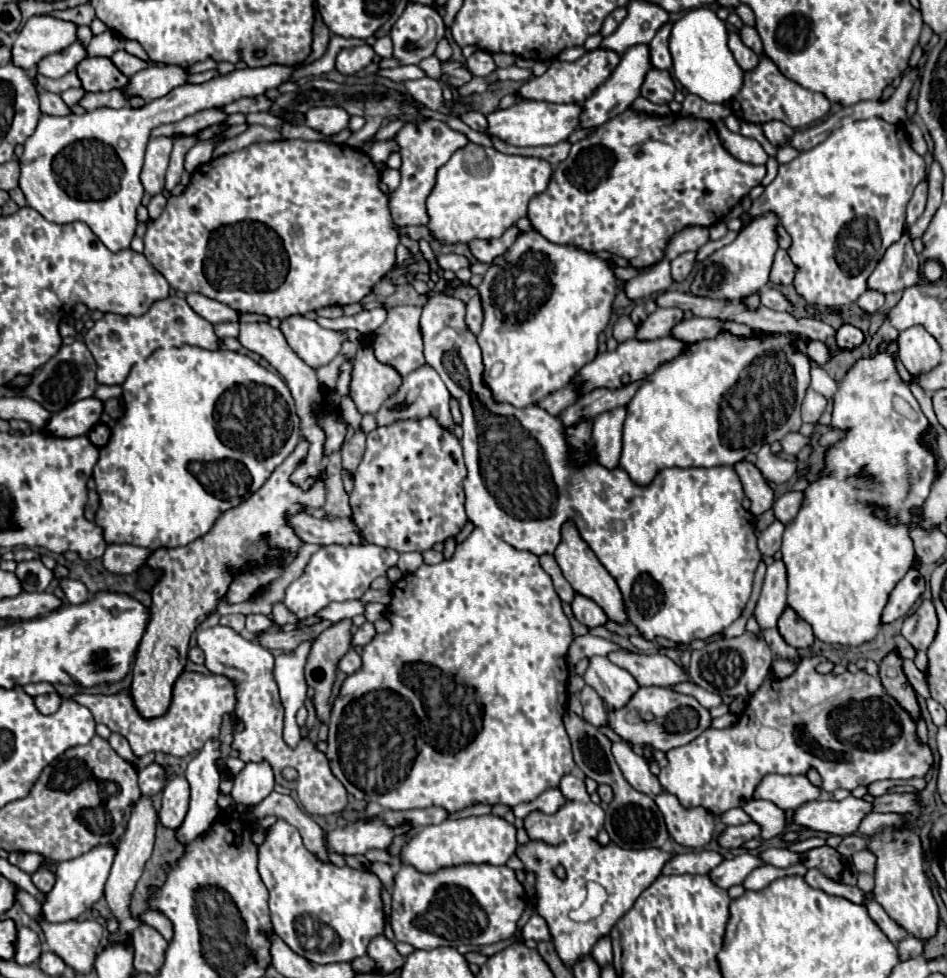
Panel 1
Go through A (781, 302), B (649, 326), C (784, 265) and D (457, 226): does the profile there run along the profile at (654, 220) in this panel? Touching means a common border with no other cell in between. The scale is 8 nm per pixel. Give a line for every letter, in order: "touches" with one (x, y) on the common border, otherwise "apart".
A: apart
B: apart
C: apart
D: touches (539, 193)

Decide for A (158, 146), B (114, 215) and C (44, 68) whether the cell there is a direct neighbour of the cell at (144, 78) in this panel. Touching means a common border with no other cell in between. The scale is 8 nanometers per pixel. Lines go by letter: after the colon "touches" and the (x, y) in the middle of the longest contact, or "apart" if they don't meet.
A: apart
B: touches (167, 93)
C: apart

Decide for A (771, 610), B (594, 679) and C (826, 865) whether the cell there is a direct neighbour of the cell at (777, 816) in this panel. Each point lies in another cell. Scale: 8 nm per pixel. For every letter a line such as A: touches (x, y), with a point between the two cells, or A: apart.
A: apart
B: apart
C: apart

